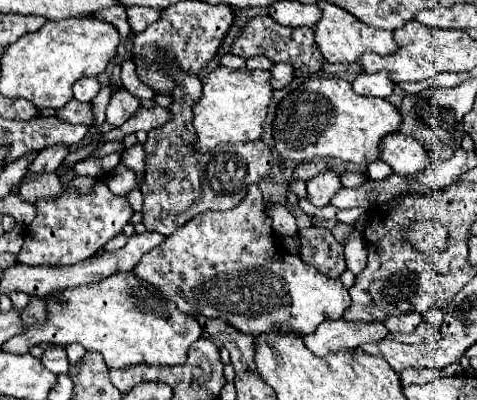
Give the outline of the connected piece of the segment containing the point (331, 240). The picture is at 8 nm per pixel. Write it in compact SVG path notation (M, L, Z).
M310 226L306 230L300 230L300 238L302 238L300 258L306 264L314 266L324 276L340 278L340 274L346 270L344 246L332 236L332 232L328 228Z

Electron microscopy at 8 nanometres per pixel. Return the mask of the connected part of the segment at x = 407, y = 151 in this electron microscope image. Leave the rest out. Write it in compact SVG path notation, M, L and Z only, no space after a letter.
M400 132L388 134L382 140L382 160L400 176L416 176L432 164L428 152L414 138Z

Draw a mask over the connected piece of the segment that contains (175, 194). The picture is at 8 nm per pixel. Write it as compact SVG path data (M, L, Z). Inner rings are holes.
M172 70L172 74L176 76L176 88L172 92L172 96L176 98L176 102L170 106L172 110L172 120L166 122L162 128L150 130L148 132L148 140L144 142L146 148L146 182L142 186L142 194L144 194L144 226L150 232L160 232L164 236L170 236L172 232L176 232L182 224L186 224L188 220L192 220L196 214L206 212L206 210L228 210L234 208L236 204L240 204L240 200L244 200L246 190L252 184L260 184L272 164L272 150L262 142L250 142L250 144L226 144L218 148L218 158L214 158L214 150L210 152L200 152L194 148L196 144L196 130L192 128L192 116L194 116L194 106L196 100L200 100L202 96L202 82L196 76L184 74L184 72L176 72Z

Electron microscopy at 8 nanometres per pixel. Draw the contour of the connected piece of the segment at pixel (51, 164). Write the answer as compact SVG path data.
M54 144L52 148L44 148L44 152L38 152L36 160L32 162L30 172L54 172L58 170L66 154L68 154L68 148L60 148L60 144Z

